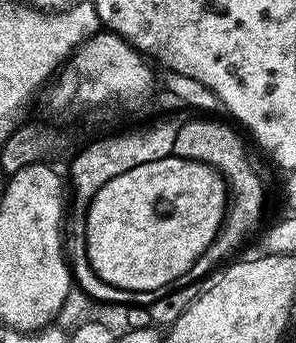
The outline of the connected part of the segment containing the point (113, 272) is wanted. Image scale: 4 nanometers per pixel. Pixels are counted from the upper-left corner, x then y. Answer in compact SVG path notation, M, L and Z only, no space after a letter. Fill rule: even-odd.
M166 155L162 159L153 159L138 163L138 167L132 167L130 171L125 171L122 175L117 175L105 183L99 190L91 194L92 202L86 206L84 213L86 225L86 255L89 257L90 267L107 284L112 284L115 289L122 288L126 291L154 291L155 289L167 290L167 285L171 281L176 281L179 277L183 278L187 274L188 268L206 251L216 237L216 232L220 230L224 223L226 206L229 204L229 190L224 179L224 174L219 173L213 165L207 165L201 161L187 161L185 157Z

